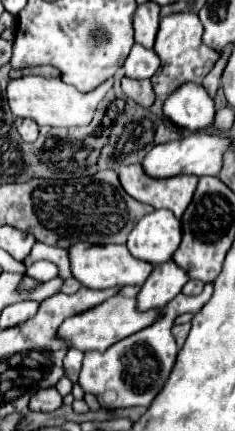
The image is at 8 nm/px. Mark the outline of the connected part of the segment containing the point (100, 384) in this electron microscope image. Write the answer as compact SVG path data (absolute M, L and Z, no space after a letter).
M206 283L201 294L197 296L185 296L179 294L171 304L167 304L161 310L161 318L155 322L155 326L141 330L139 334L133 334L131 338L125 338L123 342L117 342L111 346L111 350L105 352L87 352L83 358L83 368L79 374L79 384L85 392L91 392L97 396L101 408L129 408L129 406L149 406L159 392L159 386L167 380L167 374L171 374L175 358L177 358L177 344L171 334L173 320L183 312L199 312L201 306L211 298L213 284Z

